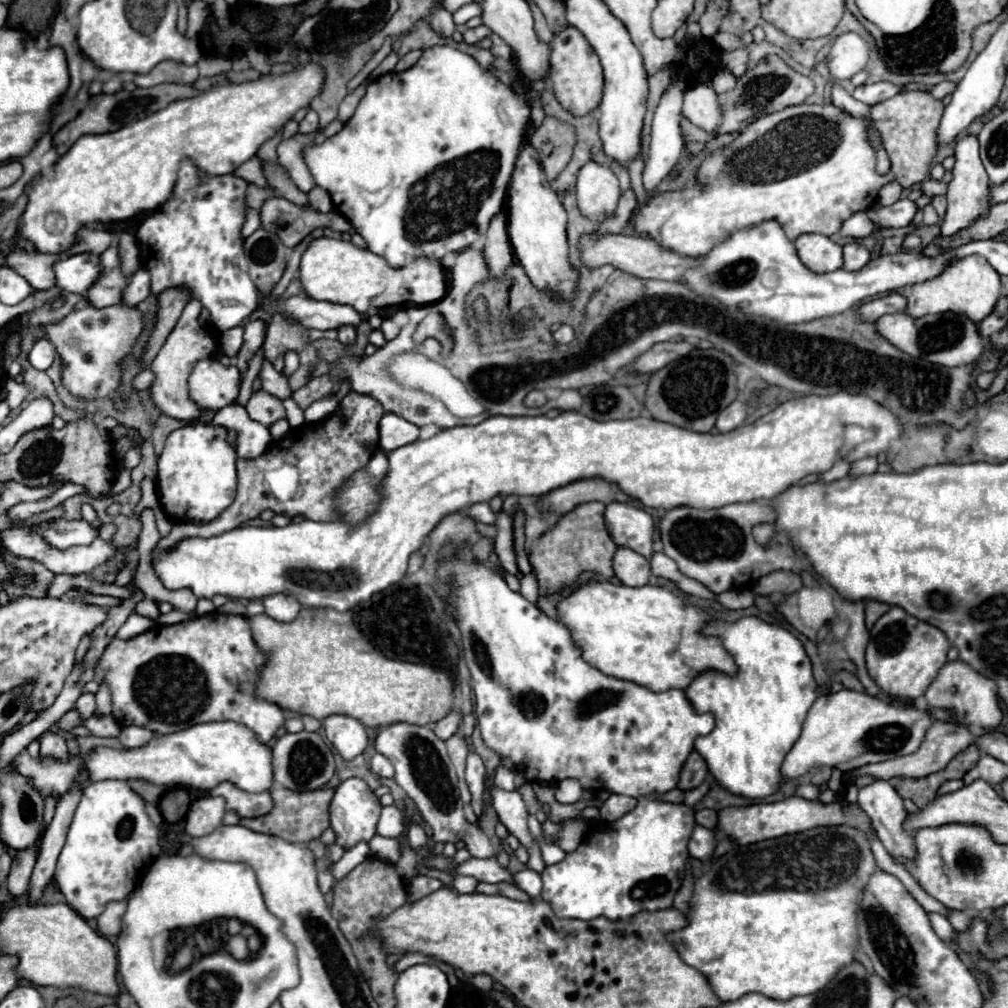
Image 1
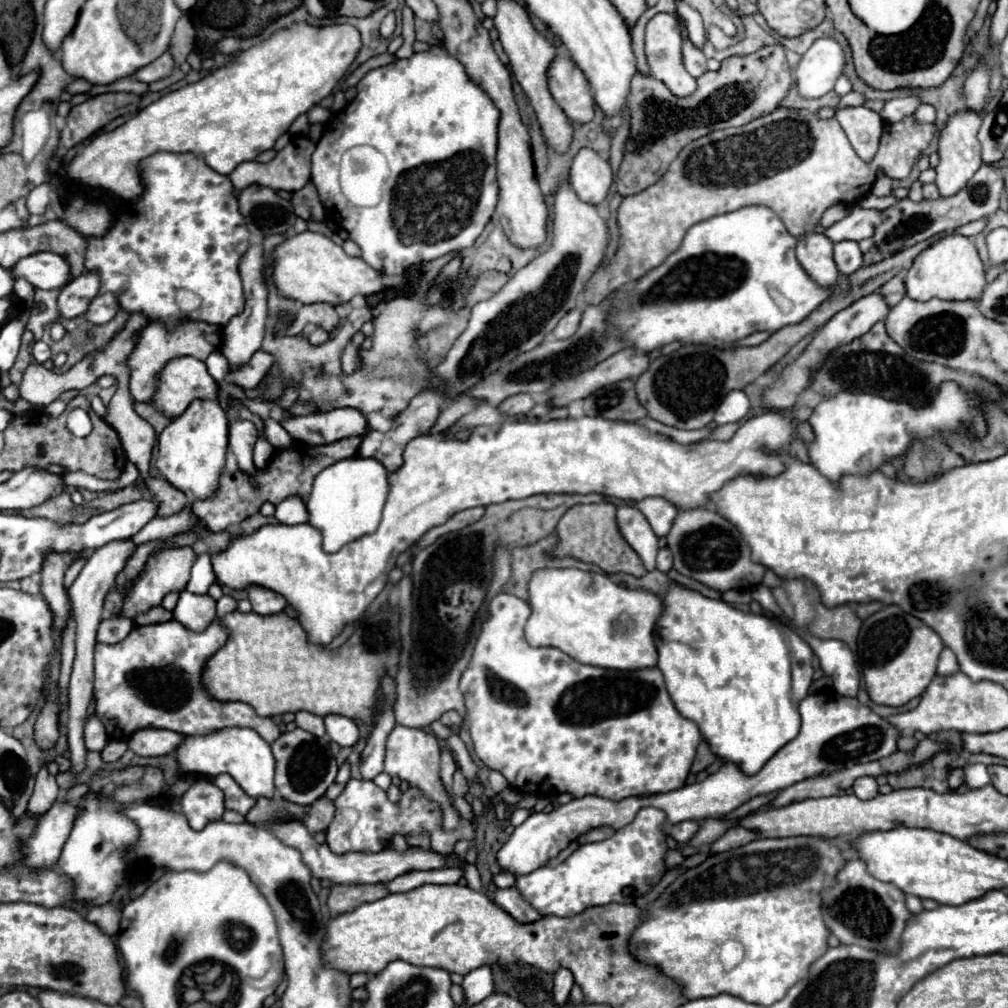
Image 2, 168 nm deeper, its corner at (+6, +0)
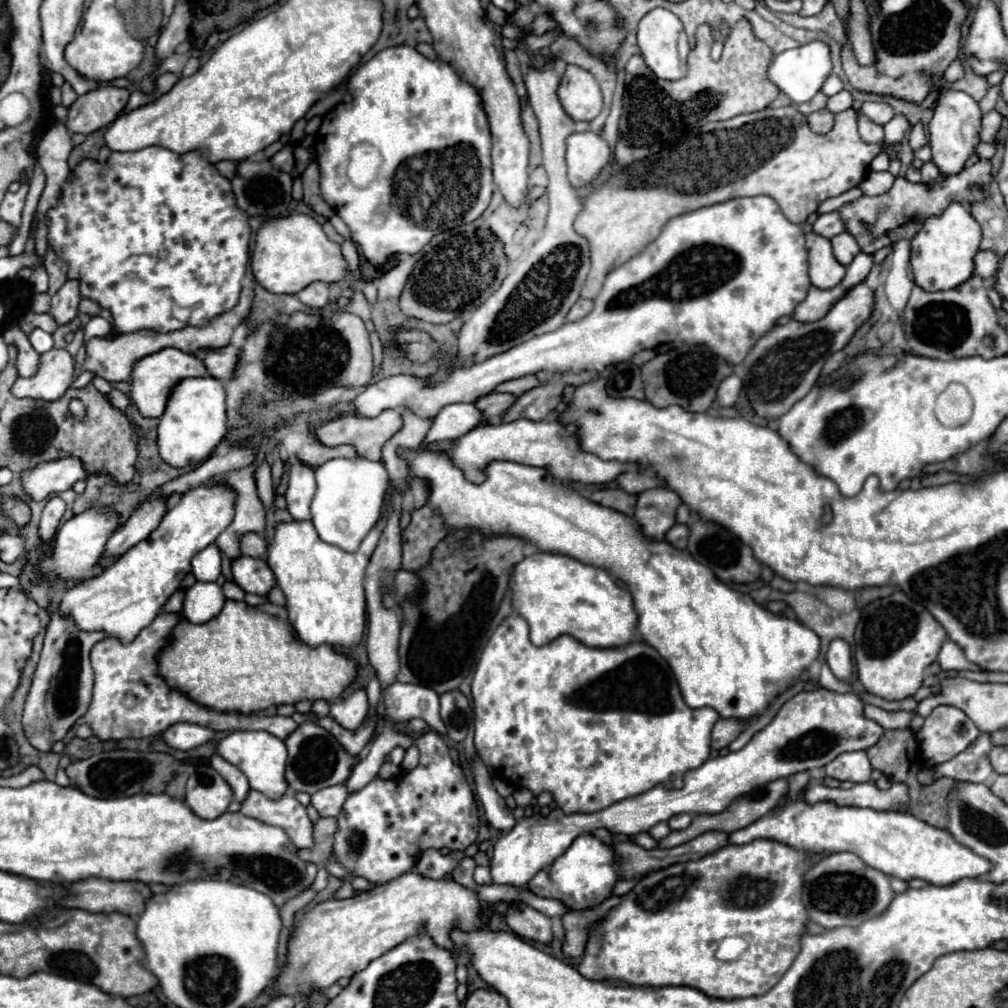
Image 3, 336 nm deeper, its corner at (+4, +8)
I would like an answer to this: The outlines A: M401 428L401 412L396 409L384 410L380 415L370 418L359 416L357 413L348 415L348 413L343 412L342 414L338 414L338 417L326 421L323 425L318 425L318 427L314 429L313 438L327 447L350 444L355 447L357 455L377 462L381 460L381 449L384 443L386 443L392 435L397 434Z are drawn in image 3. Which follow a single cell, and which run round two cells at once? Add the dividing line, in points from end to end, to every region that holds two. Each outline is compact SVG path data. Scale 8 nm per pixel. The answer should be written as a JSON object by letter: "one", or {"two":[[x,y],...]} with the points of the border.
{"A":"one"}

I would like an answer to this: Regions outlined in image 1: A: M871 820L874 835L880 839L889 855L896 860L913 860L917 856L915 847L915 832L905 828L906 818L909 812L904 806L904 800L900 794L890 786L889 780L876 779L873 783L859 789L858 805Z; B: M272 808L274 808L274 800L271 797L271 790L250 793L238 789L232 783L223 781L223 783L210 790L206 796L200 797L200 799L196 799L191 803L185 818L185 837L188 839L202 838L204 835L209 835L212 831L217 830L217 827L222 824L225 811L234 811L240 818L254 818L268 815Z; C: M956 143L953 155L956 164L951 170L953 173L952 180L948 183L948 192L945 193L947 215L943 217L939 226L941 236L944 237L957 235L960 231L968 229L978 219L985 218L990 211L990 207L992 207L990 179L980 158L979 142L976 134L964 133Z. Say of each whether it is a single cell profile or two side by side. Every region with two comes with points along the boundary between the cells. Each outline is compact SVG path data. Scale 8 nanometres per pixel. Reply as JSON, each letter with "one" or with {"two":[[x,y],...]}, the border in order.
{"A":"one","B":{"two":[[206,795],[222,797],[225,810]]},"C":"one"}

